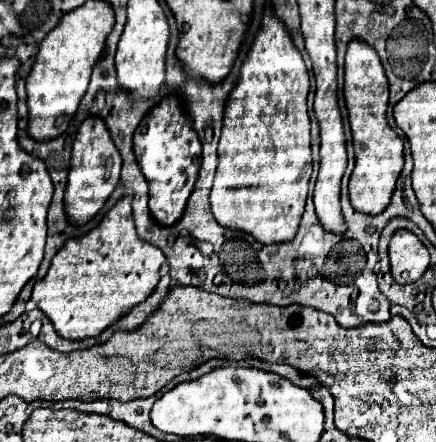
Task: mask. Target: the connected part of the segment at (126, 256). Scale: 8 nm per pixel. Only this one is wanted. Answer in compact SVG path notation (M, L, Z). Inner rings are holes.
M127 194L105 214L105 218L95 230L85 234L83 238L71 238L65 242L65 246L55 254L47 276L35 284L31 300L39 310L47 314L47 318L53 322L61 338L67 340L95 338L155 292L161 280L159 272L163 268L167 268L165 254L157 246L143 242L135 232L131 218L131 196Z

